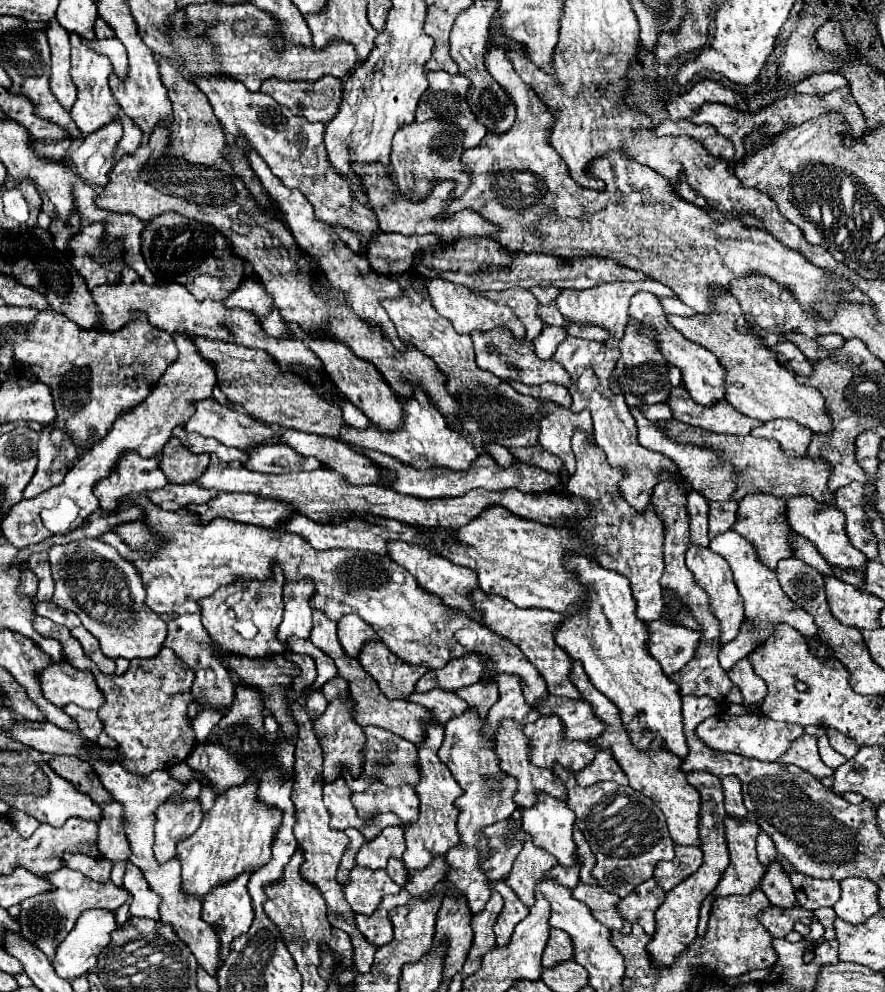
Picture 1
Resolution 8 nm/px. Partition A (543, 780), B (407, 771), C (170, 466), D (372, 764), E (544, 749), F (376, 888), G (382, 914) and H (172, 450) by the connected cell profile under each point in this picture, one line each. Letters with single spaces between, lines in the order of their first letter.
A
B D
C H
E
F
G

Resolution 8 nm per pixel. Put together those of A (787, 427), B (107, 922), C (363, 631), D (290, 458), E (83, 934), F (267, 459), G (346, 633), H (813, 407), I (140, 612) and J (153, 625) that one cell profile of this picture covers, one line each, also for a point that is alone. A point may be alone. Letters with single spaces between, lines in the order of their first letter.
A
B E
C G
D F
H
I J

